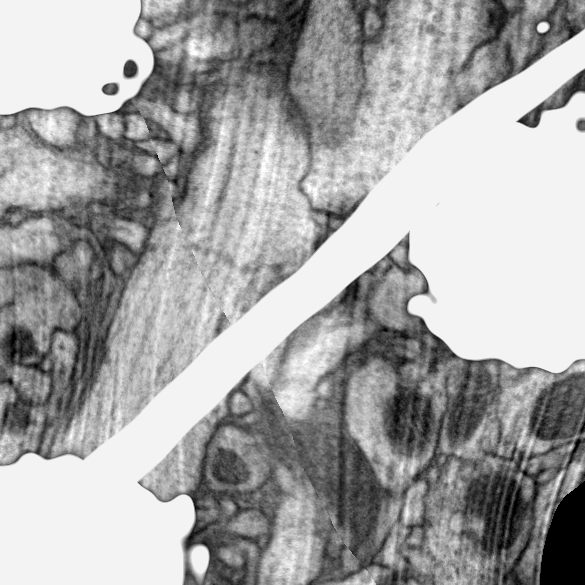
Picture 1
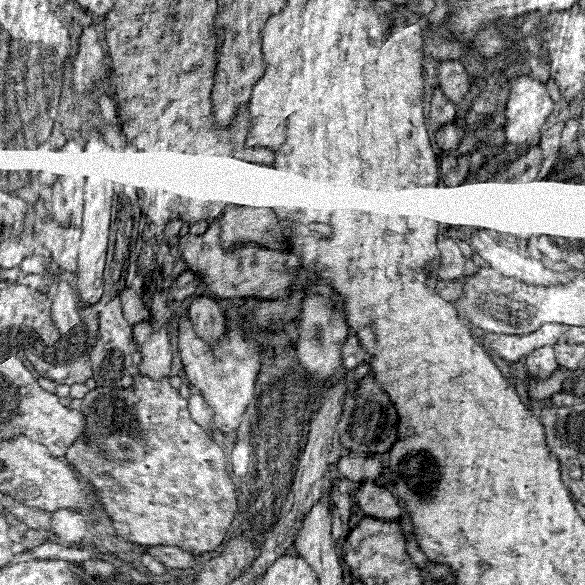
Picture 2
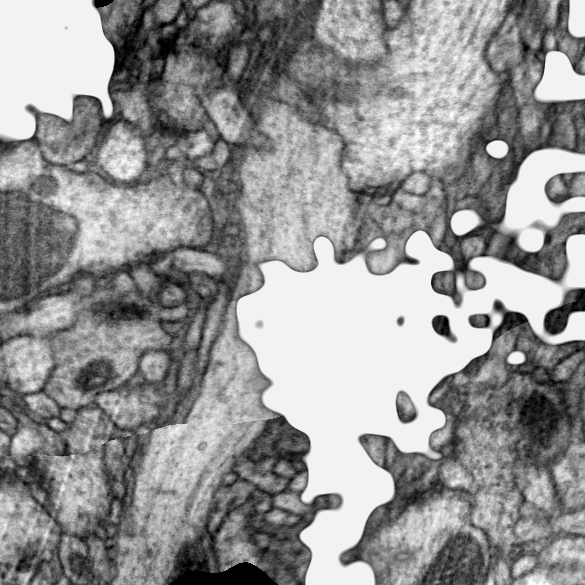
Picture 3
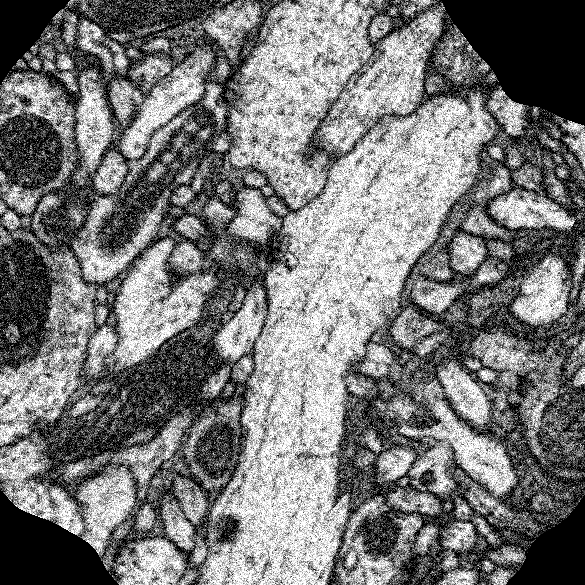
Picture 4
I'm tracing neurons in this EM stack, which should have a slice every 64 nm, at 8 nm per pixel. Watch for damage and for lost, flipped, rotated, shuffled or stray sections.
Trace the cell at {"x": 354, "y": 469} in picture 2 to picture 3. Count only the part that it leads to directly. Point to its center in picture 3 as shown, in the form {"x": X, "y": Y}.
{"x": 226, "y": 499}

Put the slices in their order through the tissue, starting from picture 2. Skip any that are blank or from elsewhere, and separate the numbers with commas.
2, 4, 1, 3

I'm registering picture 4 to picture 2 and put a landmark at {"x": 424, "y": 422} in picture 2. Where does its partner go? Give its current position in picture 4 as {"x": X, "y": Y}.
{"x": 255, "y": 486}

